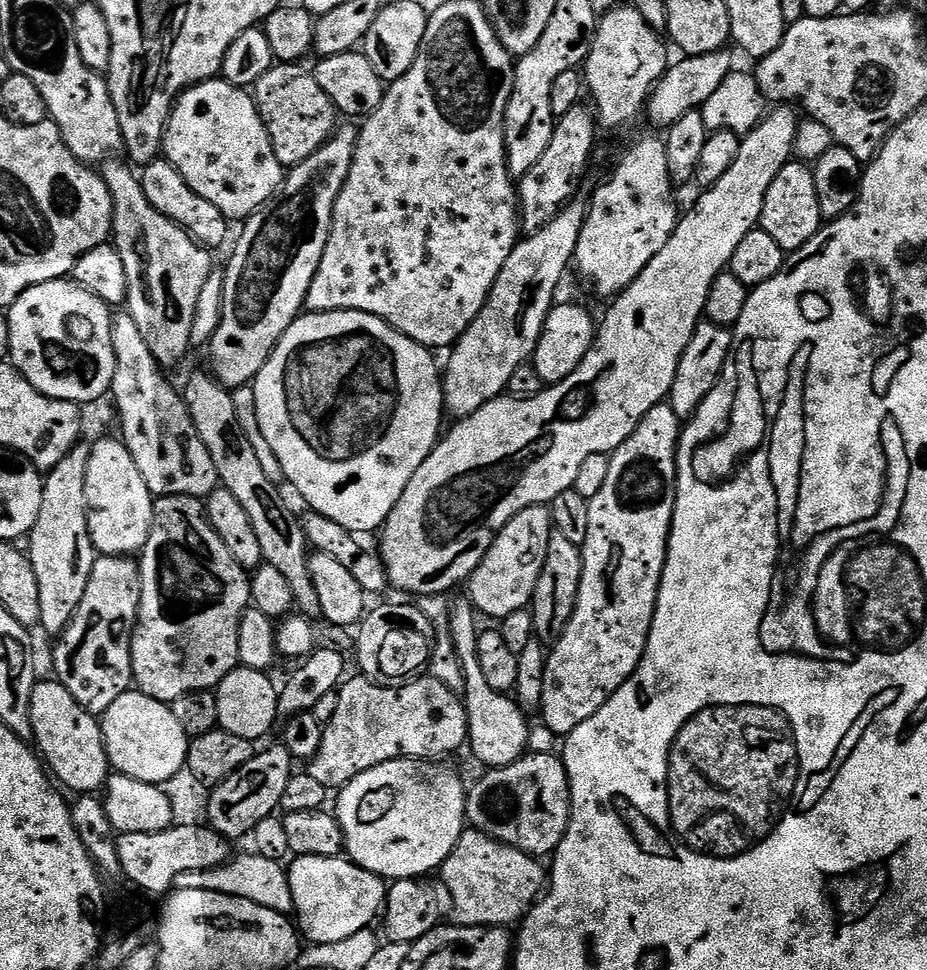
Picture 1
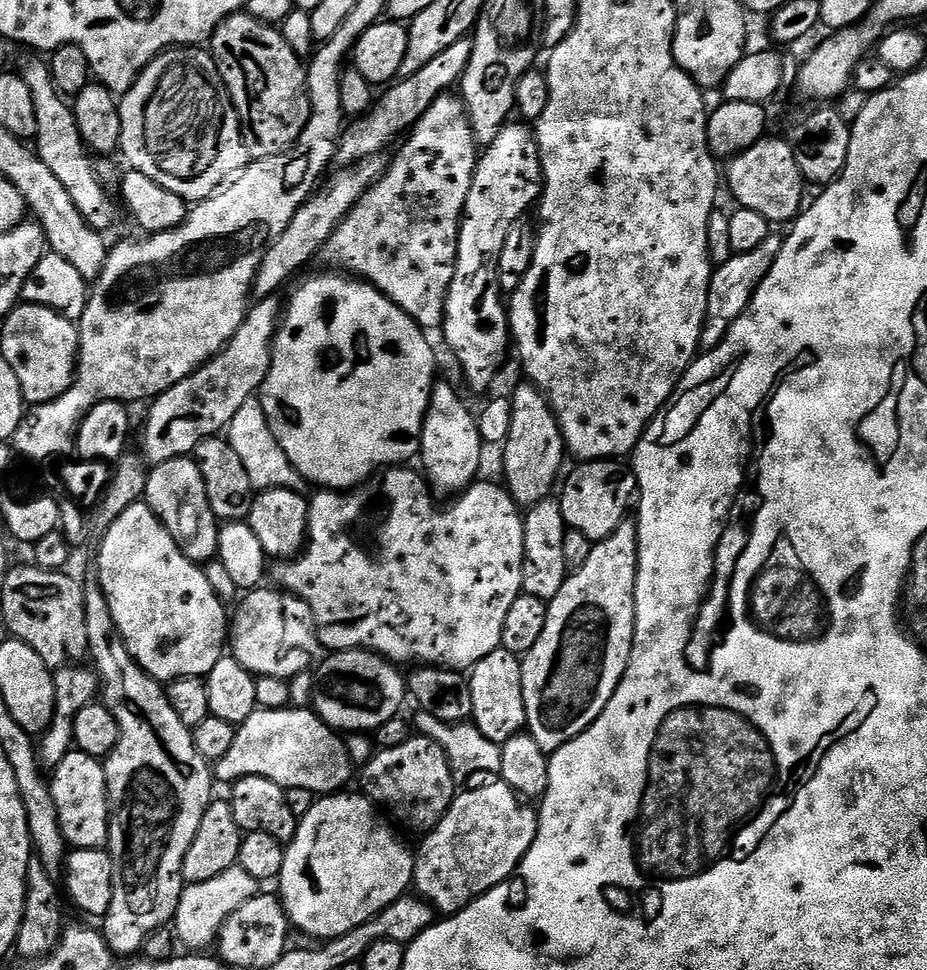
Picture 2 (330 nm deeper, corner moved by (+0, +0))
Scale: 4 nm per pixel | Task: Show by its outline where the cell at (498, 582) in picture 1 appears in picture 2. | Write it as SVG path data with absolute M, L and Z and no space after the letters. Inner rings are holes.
M393 466L385 468L375 478L369 479L367 482L360 485L358 488L351 490L320 490L317 491L316 497L311 497L308 506L308 539L299 556L277 563L276 569L271 569L270 576L277 580L275 583L279 585L285 593L291 594L299 599L305 600L312 611L312 619L316 622L316 639L321 649L328 648L329 653L333 652L348 652L352 648L363 648L370 652L377 652L378 655L384 657L385 660L392 661L397 666L415 665L419 662L424 666L439 666L441 668L450 668L453 670L471 670L475 664L482 662L482 658L486 658L486 654L490 654L495 648L500 647L502 642L502 626L506 623L506 613L510 610L510 605L513 604L514 598L518 598L524 591L522 586L522 566L524 565L524 517L518 511L518 505L513 502L512 495L509 494L507 487L496 484L480 484L481 482L473 482L469 488L464 489L451 502L445 503L445 508L439 508L439 503L434 502L434 497L429 491L428 482L417 469L412 469L412 466Z

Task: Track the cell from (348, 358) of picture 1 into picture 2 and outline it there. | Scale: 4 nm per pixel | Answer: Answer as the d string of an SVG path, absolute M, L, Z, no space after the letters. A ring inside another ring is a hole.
M328 274L332 276L312 276L308 281L305 282L304 285L301 286L300 289L297 290L296 293L293 294L289 300L286 300L286 307L282 312L282 319L280 322L280 327L276 333L276 339L272 345L272 365L270 366L270 370L266 374L266 378L264 379L264 385L261 386L258 399L260 405L262 406L262 410L266 410L266 422L270 422L270 430L274 430L274 438L278 438L278 446L282 446L282 450L286 450L286 458L290 458L290 462L295 466L298 470L298 474L302 474L304 476L305 481L309 485L312 484L320 484L321 489L324 490L351 490L354 488L360 487L361 484L365 483L373 474L379 473L381 470L385 468L391 468L393 466L404 466L409 463L408 460L417 455L420 451L420 435L423 430L423 420L424 415L427 412L427 406L430 402L431 392L434 381L437 379L436 375L436 356L432 353L432 344L427 340L425 329L421 328L420 325L415 324L407 314L400 309L396 305L393 300L390 298L386 298L382 295L379 290L373 286L373 284L369 284L359 278L349 278L344 274Z

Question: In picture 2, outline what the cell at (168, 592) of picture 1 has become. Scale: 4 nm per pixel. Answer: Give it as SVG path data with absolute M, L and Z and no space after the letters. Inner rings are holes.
M192 456L155 465L148 474L143 503L160 519L186 558L201 566L217 559L221 525L206 494L206 478L202 478L202 470Z

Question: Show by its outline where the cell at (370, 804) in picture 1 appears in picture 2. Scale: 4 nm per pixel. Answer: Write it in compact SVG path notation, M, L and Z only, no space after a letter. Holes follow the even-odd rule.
M350 791L321 795L312 805L310 814L299 817L294 838L287 841L284 850L284 861L278 877L280 901L284 903L289 925L295 931L297 928L313 936L316 942L337 940L342 934L350 934L350 930L372 920L413 887L413 853L407 852L384 828L378 829L372 836L374 805L367 796L355 796Z

